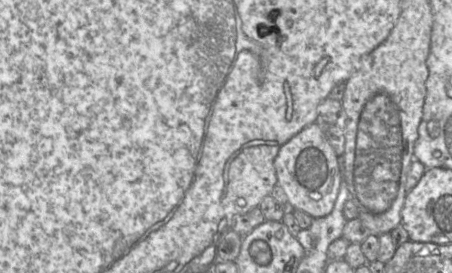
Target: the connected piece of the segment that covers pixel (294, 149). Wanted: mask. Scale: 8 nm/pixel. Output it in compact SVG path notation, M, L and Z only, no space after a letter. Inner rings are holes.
M316 123L306 126L283 144L274 165L277 183L288 197L288 209L302 210L314 218L325 217L331 213L341 183L339 156Z

